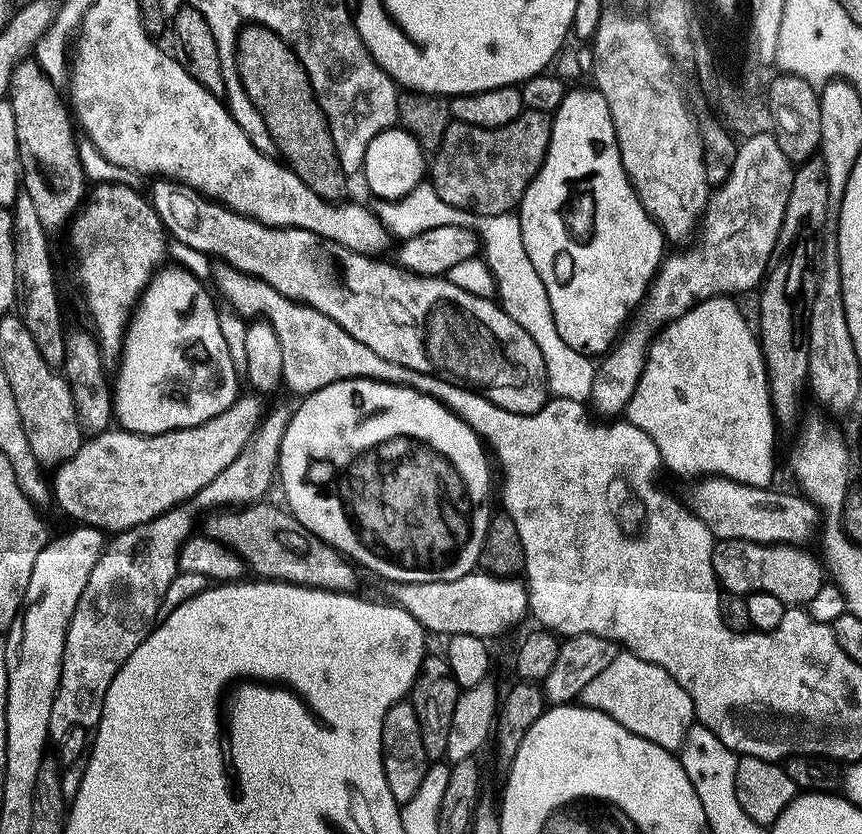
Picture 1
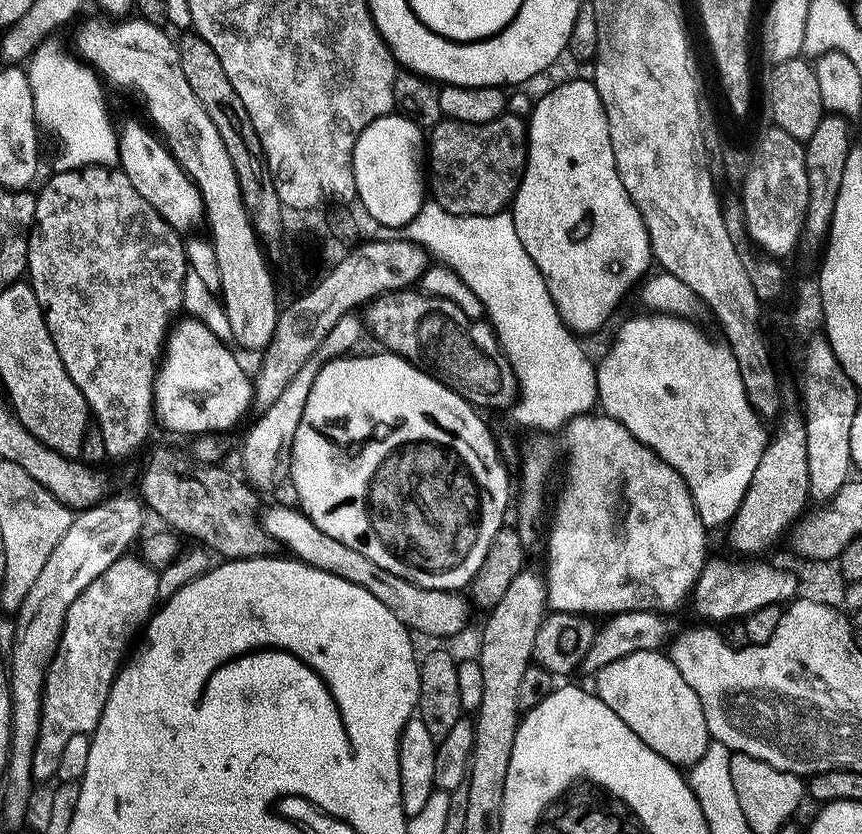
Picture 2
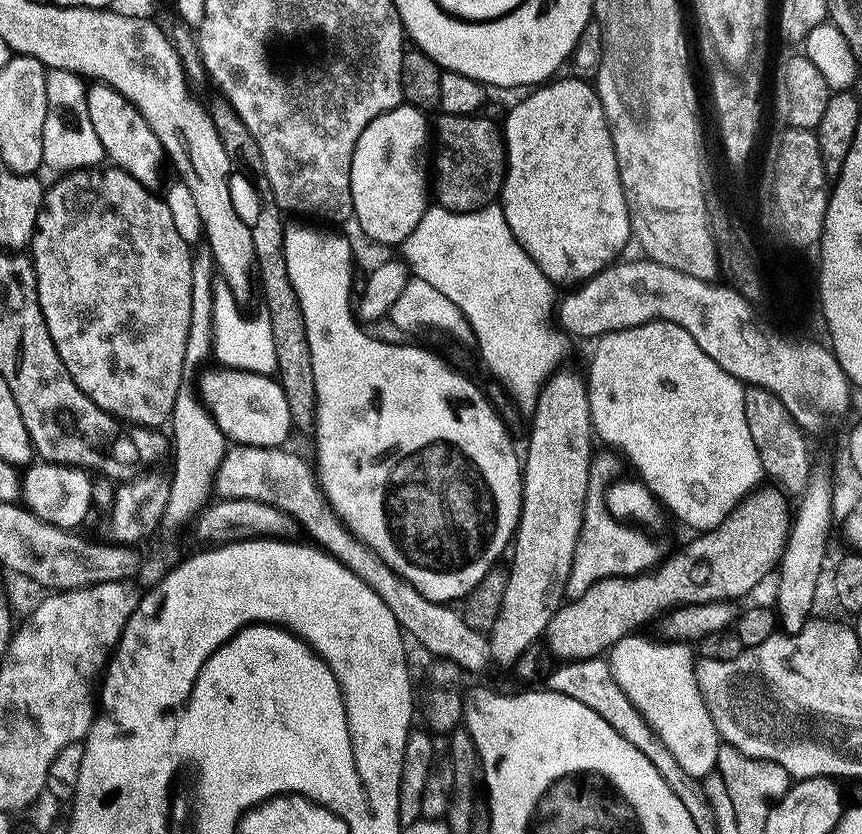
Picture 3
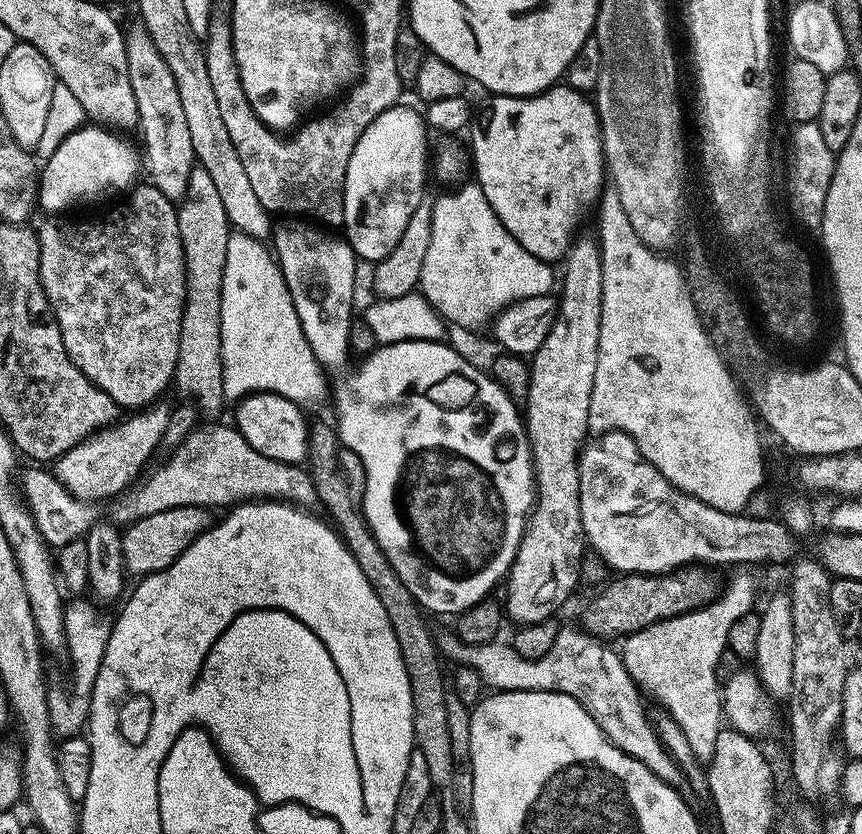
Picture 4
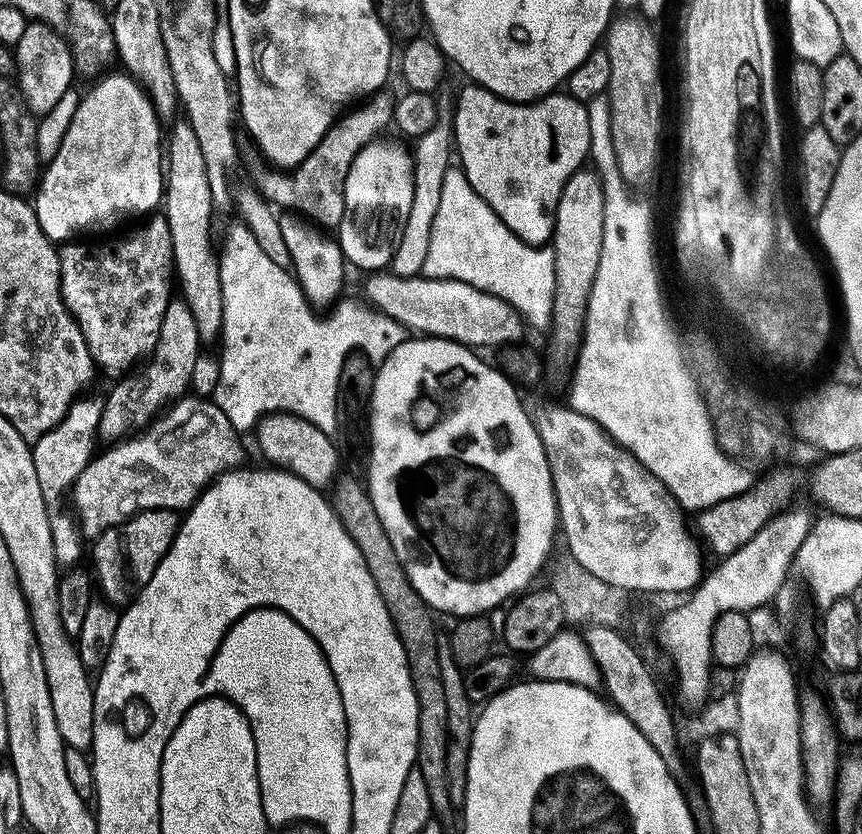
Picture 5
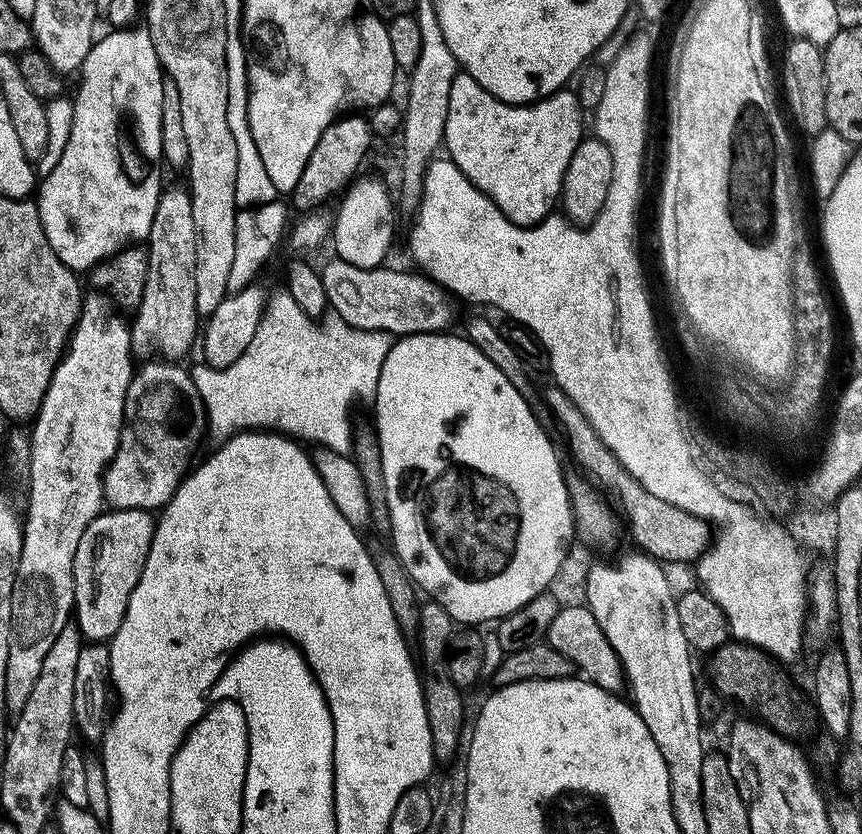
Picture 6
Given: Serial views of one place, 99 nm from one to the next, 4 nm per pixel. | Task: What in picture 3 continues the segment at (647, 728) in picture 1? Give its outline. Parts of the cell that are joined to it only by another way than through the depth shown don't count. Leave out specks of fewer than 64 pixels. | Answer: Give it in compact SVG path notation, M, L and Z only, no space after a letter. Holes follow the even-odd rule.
M644 634L622 638L610 653L614 682L622 686L622 694L634 702L642 718L646 718L656 732L656 737L664 743L666 750L670 750L670 754L674 754L674 762L678 762L690 778L707 781L707 776L718 769L722 741L698 684L697 657L692 657L687 643L657 640L647 640Z

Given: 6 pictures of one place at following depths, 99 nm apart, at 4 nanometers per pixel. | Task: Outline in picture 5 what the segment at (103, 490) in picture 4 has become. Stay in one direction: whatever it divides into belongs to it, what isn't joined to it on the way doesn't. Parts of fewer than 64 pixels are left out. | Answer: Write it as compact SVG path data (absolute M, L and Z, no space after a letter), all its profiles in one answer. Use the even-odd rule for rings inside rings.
M173 299L162 322L158 346L152 351L150 359L135 374L125 375L117 383L121 384L109 394L108 400L103 401L101 437L105 441L108 439L108 442L119 442L133 430L149 427L169 405L189 395L191 388L188 387L200 368L200 348L202 349L202 341L198 334L198 322L194 322L190 306L183 299Z

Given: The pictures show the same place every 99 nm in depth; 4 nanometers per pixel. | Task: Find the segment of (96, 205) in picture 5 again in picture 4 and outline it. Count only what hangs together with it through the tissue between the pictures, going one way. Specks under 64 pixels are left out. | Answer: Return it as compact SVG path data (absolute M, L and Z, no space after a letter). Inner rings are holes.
M85 126L66 138L43 165L39 207L48 214L68 214L79 204L96 204L107 196L127 193L141 179L142 156L138 148L136 153L135 146L120 136L123 135L104 126Z

